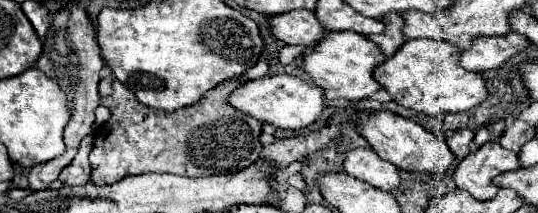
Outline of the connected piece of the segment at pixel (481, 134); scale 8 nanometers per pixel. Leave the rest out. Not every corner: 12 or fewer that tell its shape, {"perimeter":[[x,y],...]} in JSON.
{"perimeter":[[488,127],[476,131],[474,143],[482,147],[488,141],[500,139],[502,131],[490,131]]}

